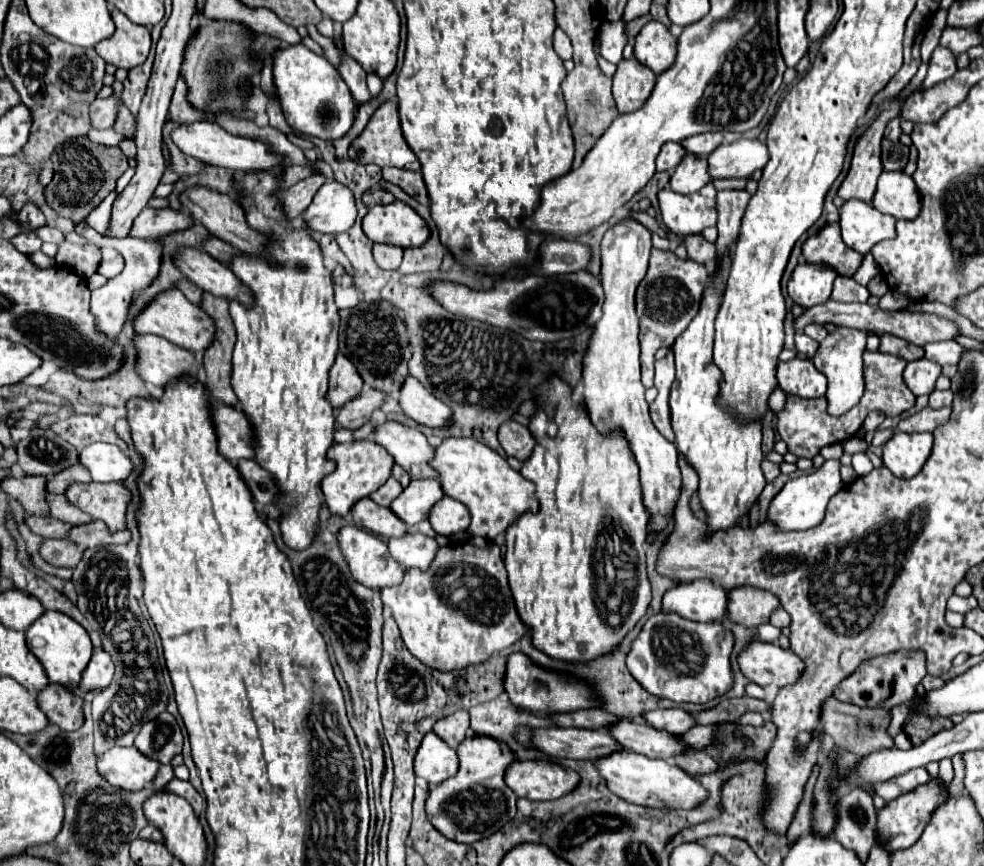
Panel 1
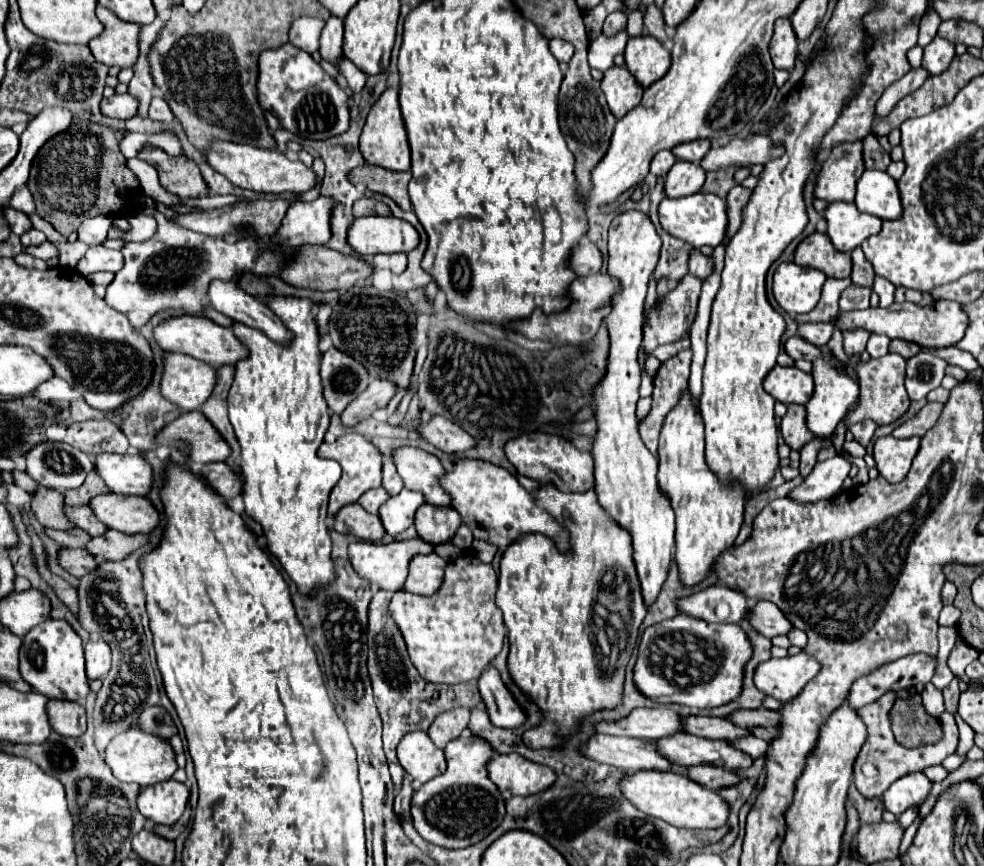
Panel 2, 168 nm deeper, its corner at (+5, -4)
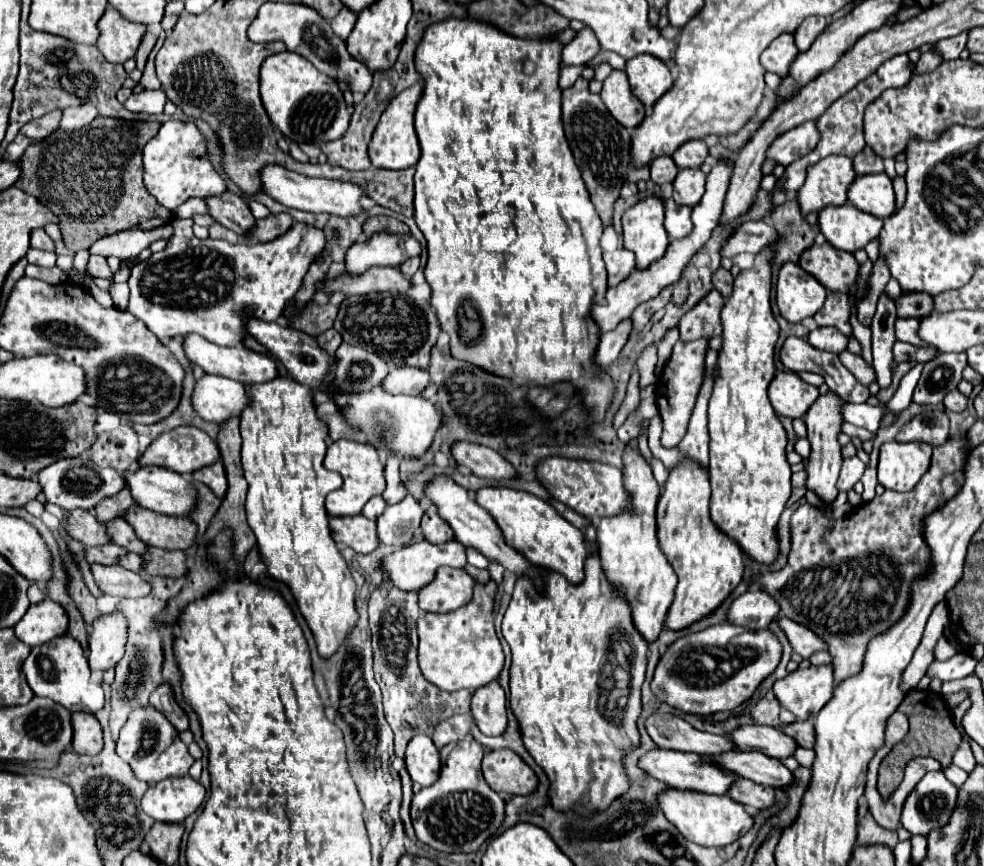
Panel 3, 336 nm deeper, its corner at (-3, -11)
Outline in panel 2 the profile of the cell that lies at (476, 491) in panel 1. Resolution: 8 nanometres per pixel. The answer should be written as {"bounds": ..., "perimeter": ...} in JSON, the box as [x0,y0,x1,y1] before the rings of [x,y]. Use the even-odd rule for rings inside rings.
{"bounds":[440,460,570,552],"perimeter":[[[460,460],[450,472],[440,478],[444,490],[452,496],[452,506],[462,516],[462,522],[472,530],[474,538],[496,544],[506,550],[522,534],[544,534],[548,536],[560,552],[570,550],[568,530],[558,524],[544,508],[534,502],[534,496],[526,492],[516,476],[508,470],[482,460]]]}

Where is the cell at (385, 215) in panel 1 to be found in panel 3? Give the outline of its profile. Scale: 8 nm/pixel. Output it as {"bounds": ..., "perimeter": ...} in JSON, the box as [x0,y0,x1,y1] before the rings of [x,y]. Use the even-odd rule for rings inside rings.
{"bounds":[346,233,420,273],"perimeter":[[[376,233],[364,241],[356,241],[346,253],[346,271],[362,273],[372,265],[380,267],[400,267],[406,259],[420,255],[420,243],[408,235],[396,233]]]}

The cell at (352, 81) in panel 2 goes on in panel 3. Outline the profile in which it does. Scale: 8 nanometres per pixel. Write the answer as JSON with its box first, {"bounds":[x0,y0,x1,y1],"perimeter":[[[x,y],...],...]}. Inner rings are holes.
{"bounds":[248,3,372,93],"perimeter":[[[266,3],[266,5],[262,5],[256,21],[250,25],[248,37],[256,43],[284,41],[290,51],[296,51],[302,57],[306,57],[316,69],[324,71],[328,77],[348,83],[350,91],[354,91],[354,93],[356,91],[368,93],[368,89],[372,85],[372,73],[368,71],[368,67],[360,65],[360,61],[356,61],[346,51],[346,43],[340,41],[340,37],[336,37],[336,33],[332,33],[330,23],[324,21],[314,9],[302,7],[302,5],[288,5],[288,3]]]}

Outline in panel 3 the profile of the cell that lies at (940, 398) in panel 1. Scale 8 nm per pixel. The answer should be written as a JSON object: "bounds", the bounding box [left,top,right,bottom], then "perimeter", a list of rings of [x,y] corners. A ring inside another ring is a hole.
{"bounds":[942,389,968,413],"perimeter":[[[958,389],[950,391],[950,393],[944,397],[944,401],[942,401],[942,405],[944,405],[948,411],[954,411],[954,413],[964,411],[964,409],[966,409],[966,403],[968,403],[968,397],[964,397]]]}

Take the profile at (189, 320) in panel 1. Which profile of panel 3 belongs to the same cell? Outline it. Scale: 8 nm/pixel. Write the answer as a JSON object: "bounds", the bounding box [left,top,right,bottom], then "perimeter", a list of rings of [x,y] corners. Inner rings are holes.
{"bounds":[184,333,278,385],"perimeter":[[[196,333],[184,337],[184,353],[186,353],[186,357],[190,359],[190,363],[200,365],[206,373],[222,375],[222,377],[228,377],[228,379],[236,379],[236,381],[240,381],[240,383],[244,383],[244,385],[270,381],[270,379],[276,377],[276,373],[278,373],[276,363],[274,363],[268,355],[256,353],[256,351],[246,349],[246,347],[242,347],[242,345],[236,345],[236,347],[214,345],[214,343],[210,343],[210,341],[206,341],[204,337],[196,335]]]}

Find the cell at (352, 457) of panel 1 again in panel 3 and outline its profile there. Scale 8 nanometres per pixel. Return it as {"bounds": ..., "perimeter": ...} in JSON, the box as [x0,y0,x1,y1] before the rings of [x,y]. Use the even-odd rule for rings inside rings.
{"bounds":[324,439,386,517],"perimeter":[[[350,439],[334,441],[328,447],[328,451],[326,451],[324,465],[326,465],[326,469],[332,469],[332,471],[340,473],[342,479],[344,479],[344,485],[340,489],[328,493],[328,497],[326,497],[326,509],[328,509],[328,515],[330,517],[358,515],[370,497],[382,495],[384,489],[386,489],[384,463],[380,461],[376,449],[372,445],[368,445],[368,443],[350,441]]]}

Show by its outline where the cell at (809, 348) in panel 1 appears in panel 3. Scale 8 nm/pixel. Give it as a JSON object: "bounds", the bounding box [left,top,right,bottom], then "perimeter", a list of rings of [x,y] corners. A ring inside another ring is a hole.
{"bounds":[780,337,870,403],"perimeter":[[[788,337],[780,351],[780,359],[784,367],[788,367],[794,373],[812,371],[822,375],[828,387],[838,395],[846,397],[846,401],[850,403],[866,403],[870,397],[868,387],[860,385],[856,377],[852,377],[852,373],[840,363],[836,353],[814,349],[804,339]]]}

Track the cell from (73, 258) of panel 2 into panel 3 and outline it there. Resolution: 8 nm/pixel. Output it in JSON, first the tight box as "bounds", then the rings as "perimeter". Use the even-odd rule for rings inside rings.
{"bounds":[88,255,112,279],"perimeter":[[[90,255],[90,259],[88,259],[88,271],[92,275],[96,275],[96,277],[108,277],[108,279],[112,279],[112,271],[110,271],[110,267],[106,263],[106,257],[102,257],[102,255]]]}

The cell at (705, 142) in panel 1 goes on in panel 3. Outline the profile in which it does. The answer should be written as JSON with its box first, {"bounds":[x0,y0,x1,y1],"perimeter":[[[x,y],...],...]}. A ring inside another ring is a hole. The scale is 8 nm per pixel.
{"bounds":[672,141,708,169],"perimeter":[[[688,141],[688,145],[680,145],[680,149],[676,149],[676,153],[672,155],[674,163],[680,169],[700,167],[706,157],[708,157],[708,147],[704,141]]]}

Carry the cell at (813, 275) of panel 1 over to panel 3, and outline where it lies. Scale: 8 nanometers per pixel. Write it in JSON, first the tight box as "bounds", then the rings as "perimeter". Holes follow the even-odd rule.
{"bounds":[776,263,826,323],"perimeter":[[[784,263],[778,273],[776,285],[776,303],[780,315],[790,323],[800,323],[806,317],[812,317],[826,299],[826,287],[806,273],[796,263]]]}

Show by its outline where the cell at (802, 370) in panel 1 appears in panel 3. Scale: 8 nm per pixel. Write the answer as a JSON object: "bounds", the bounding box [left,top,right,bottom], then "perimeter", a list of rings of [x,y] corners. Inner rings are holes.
{"bounds":[768,371,818,419],"perimeter":[[[780,371],[768,387],[768,397],[778,415],[796,419],[802,417],[818,399],[818,389],[804,383],[796,373]]]}

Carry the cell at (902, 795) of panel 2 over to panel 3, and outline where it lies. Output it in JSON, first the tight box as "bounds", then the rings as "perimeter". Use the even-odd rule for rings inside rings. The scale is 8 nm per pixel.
{"bounds":[900,771,958,835],"perimeter":[[[932,771],[924,775],[904,801],[900,819],[904,829],[908,829],[912,835],[928,835],[932,829],[946,825],[956,805],[956,795],[958,789],[944,777],[942,771]]]}

